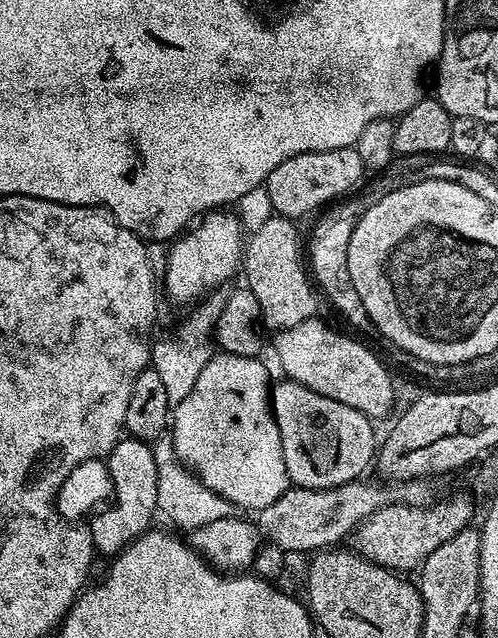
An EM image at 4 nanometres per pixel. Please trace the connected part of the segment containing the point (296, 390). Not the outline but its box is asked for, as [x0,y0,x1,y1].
[270,378,377,489]

